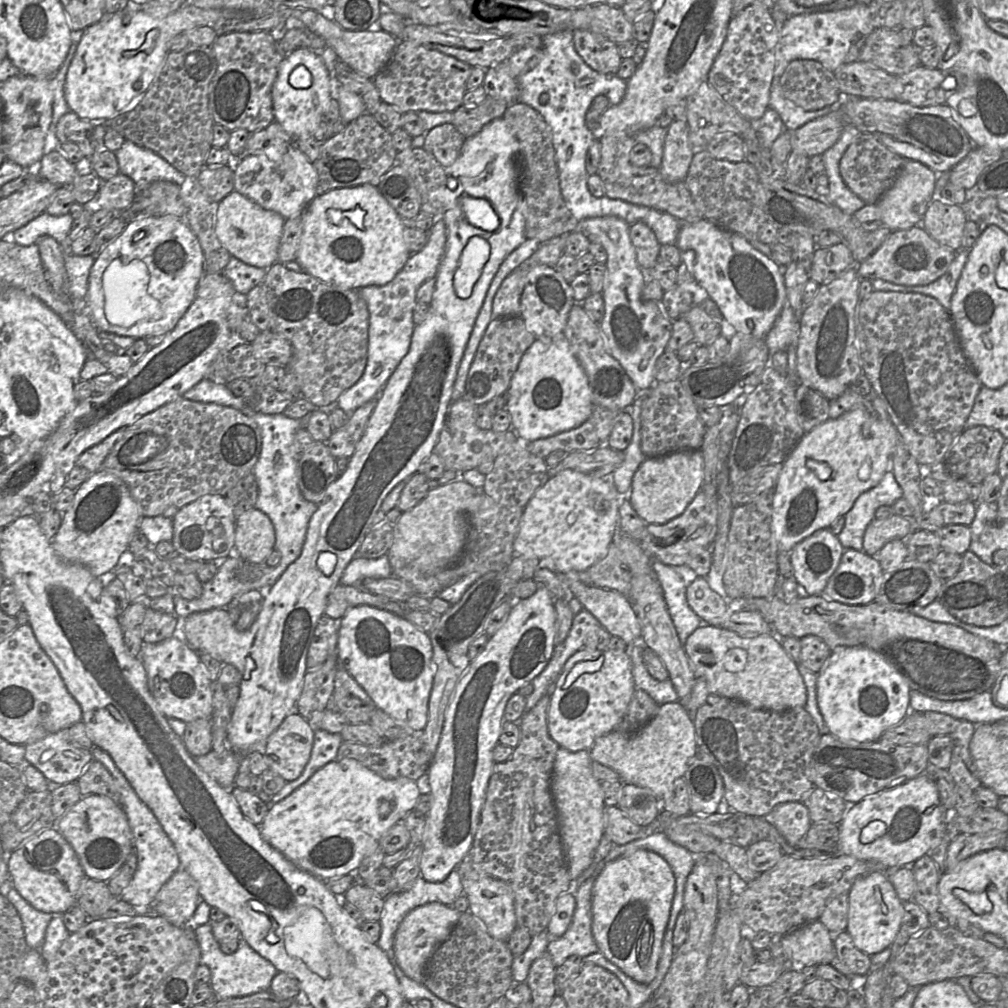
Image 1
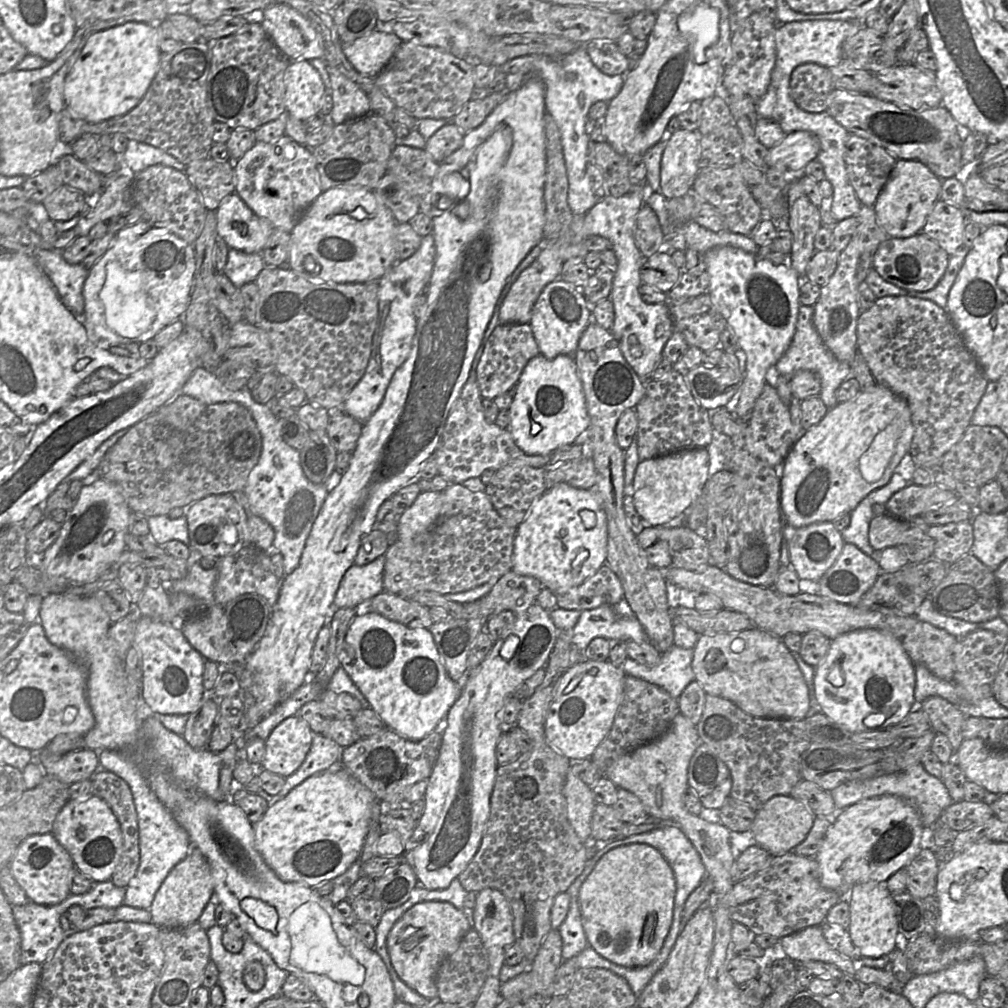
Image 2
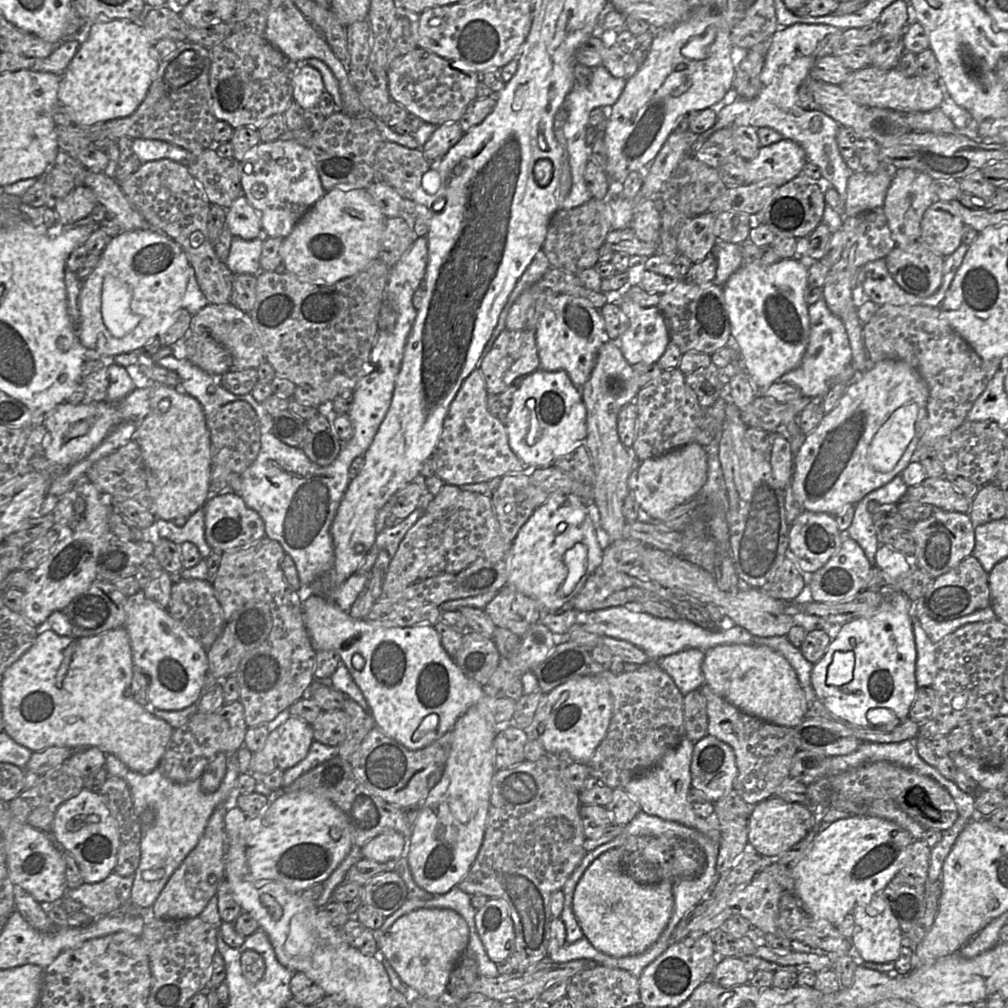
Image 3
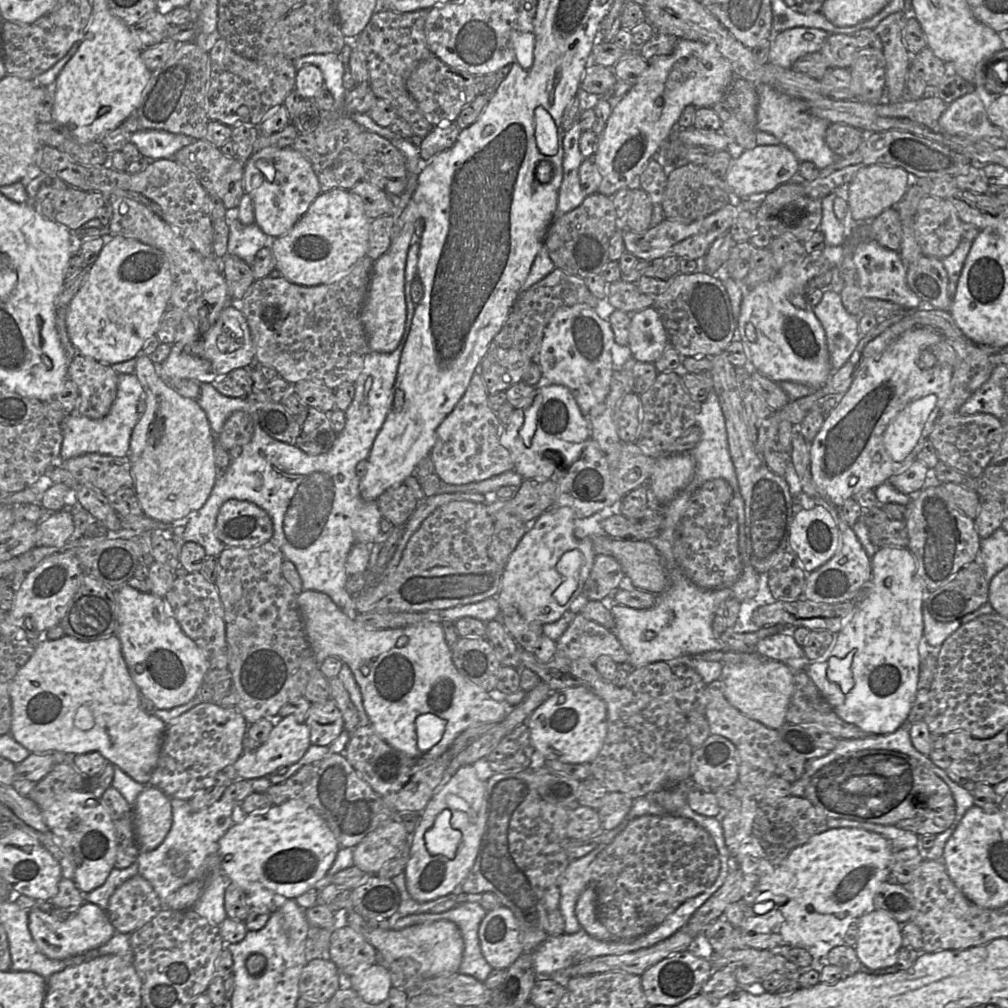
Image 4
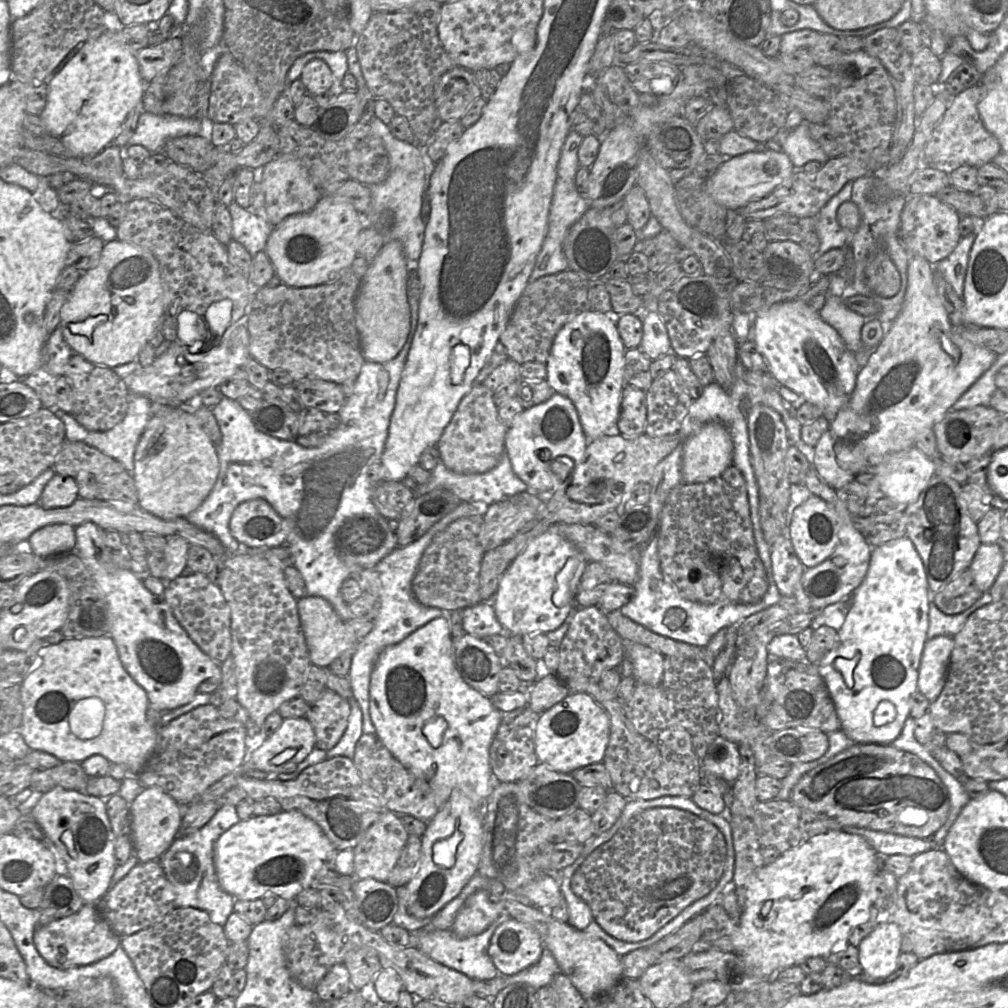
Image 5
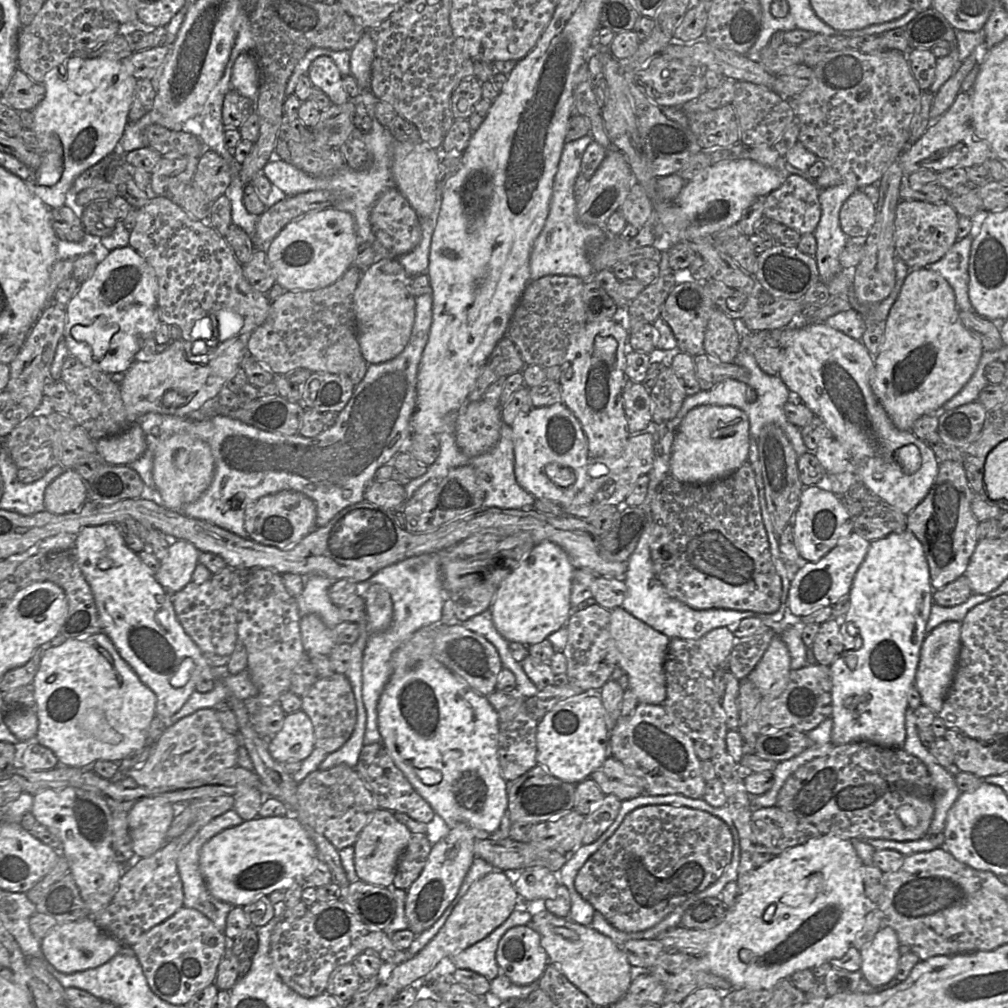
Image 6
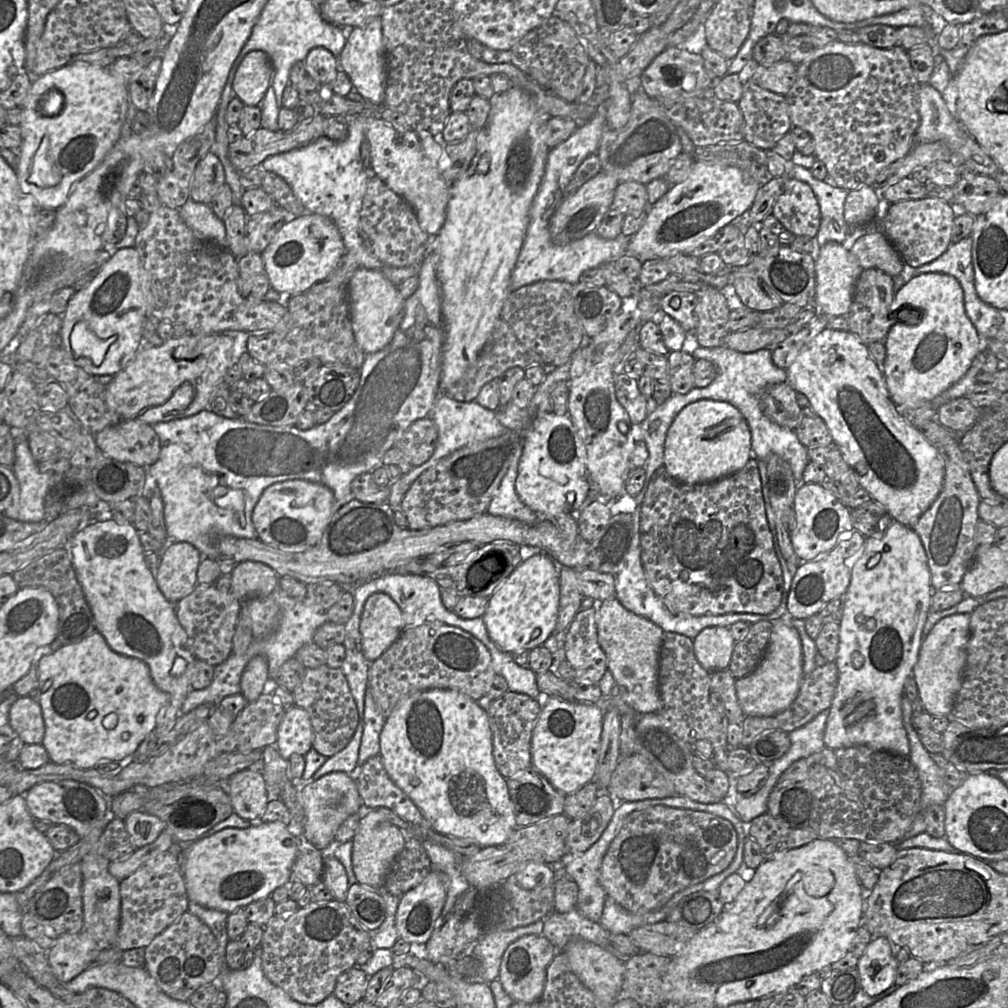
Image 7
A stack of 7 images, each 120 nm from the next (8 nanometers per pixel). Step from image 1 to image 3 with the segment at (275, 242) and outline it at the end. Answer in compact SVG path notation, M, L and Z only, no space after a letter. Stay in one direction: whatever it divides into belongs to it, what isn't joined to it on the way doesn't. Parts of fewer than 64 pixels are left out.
M241 195L227 209L226 226L233 236L253 240L262 236L259 216L248 199Z

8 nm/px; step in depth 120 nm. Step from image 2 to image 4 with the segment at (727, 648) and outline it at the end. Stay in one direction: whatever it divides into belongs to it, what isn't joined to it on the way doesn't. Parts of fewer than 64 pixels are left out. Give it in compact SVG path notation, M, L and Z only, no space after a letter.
M767 659L755 664L723 663L720 680L728 702L747 717L779 729L786 724L786 712L794 690L794 672L784 663Z

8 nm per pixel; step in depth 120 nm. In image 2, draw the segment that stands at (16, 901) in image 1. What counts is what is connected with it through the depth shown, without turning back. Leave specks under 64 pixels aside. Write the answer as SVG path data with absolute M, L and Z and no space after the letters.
M12 905L13 916L21 935L20 964L44 964L69 935L61 928L60 916L73 905Z

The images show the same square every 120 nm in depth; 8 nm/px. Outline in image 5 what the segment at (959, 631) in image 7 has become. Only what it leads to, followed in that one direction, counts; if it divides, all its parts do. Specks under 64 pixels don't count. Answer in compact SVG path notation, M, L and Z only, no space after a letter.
M939 635L927 639L919 666L917 687L930 702L941 693L949 668L953 637Z

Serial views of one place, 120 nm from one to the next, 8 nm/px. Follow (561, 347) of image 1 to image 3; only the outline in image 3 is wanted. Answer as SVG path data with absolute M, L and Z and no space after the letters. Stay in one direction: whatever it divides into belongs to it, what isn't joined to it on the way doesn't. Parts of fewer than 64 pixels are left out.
M541 368L528 374L517 392L506 423L513 452L531 468L547 468L560 456L586 444L587 416L581 389L563 371Z

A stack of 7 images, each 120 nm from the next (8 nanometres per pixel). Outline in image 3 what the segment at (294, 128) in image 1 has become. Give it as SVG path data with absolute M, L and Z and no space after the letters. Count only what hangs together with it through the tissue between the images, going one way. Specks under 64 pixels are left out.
M307 64L298 66L292 86L293 100L304 110L317 106L325 90L321 73Z

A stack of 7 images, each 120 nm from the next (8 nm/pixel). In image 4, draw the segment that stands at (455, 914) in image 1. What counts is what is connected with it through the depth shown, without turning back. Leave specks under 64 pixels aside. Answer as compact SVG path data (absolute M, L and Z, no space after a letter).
M355 910L349 911L345 923L361 934L378 953L395 959L409 958L419 964L423 977L448 976L459 973L464 953L464 941L459 927L449 920L437 920L408 926L401 930L382 930L369 926L367 920Z

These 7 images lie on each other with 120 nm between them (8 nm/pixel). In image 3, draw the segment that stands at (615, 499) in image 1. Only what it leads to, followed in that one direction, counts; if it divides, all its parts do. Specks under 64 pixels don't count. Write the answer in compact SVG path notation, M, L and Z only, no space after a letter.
M555 492L544 504L534 510L527 522L520 528L516 538L514 539L509 555L507 584L513 586L519 592L538 600L547 611L557 612L565 603L570 602L581 591L586 580L601 565L602 558L603 549L598 543L596 529L589 516L588 507L580 501L580 498L577 495L573 493Z

